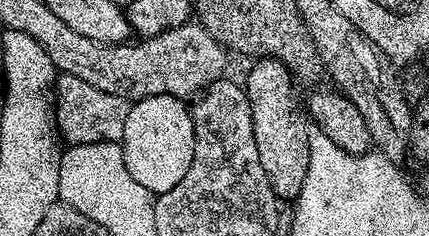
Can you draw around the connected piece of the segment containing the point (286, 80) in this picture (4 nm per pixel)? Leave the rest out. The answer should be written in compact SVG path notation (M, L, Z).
M260 57L248 71L246 90L254 125L258 159L270 180L271 188L282 201L295 200L309 171L310 117L296 96L297 84L291 73L276 59Z

